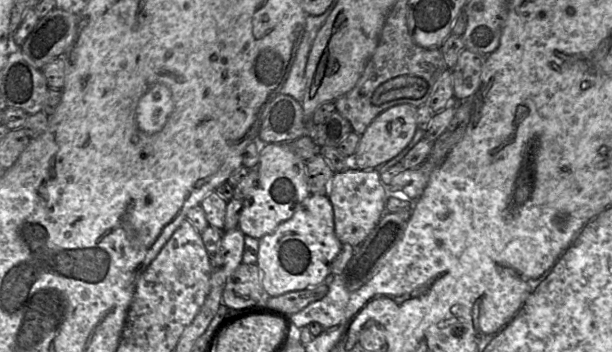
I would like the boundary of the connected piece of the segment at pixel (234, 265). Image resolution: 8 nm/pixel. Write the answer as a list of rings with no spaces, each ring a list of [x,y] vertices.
[[[239,228],[225,231],[223,233],[218,251],[215,254],[210,255],[211,287],[218,287],[218,286],[224,287],[230,276],[240,266],[240,264],[242,263],[242,257],[244,252],[244,240],[245,235]]]

